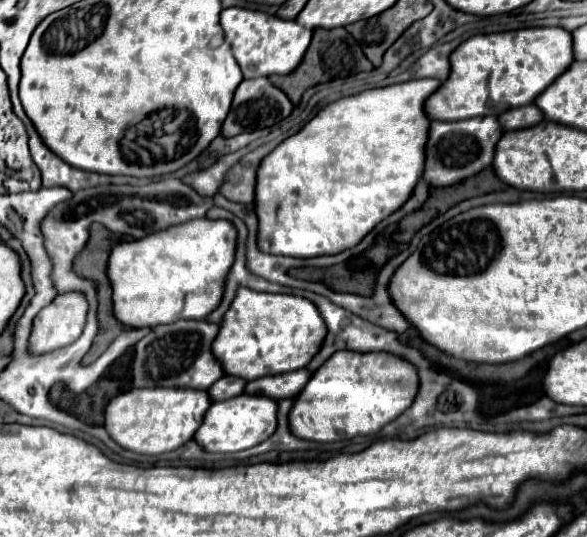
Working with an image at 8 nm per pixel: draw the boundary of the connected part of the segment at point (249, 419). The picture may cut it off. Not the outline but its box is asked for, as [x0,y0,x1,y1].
[194,395,278,453]

